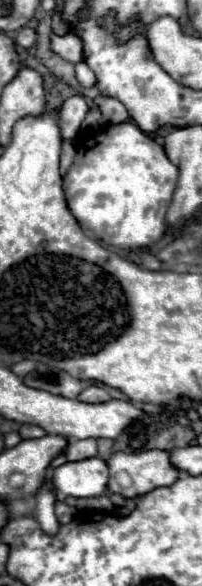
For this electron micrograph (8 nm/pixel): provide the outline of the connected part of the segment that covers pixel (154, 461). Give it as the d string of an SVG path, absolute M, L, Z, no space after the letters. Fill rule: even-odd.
M147 450L137 454L117 452L107 464L111 474L109 490L125 498L137 498L159 486L171 486L181 476L181 470L173 466L167 450ZM121 474L123 478L131 478L131 486L121 488Z

